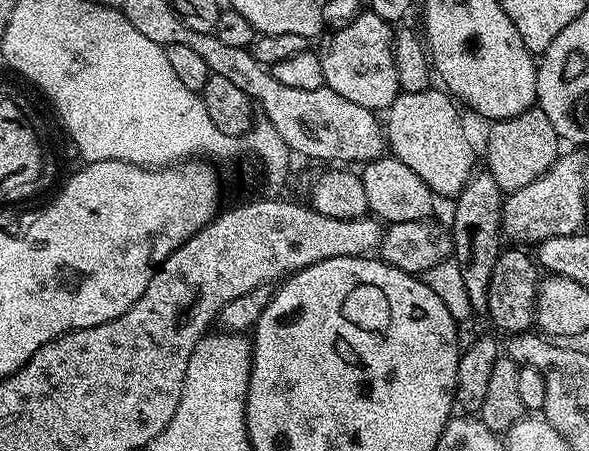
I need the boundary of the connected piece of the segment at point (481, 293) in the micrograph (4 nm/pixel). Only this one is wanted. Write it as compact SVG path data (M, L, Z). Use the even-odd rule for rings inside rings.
M486 170L476 171L458 196L454 197L455 221L449 224L453 258L461 266L461 278L465 278L465 290L469 290L469 302L476 313L487 310L487 287L493 278L493 266L501 251L501 221L505 193L497 186L493 174Z

